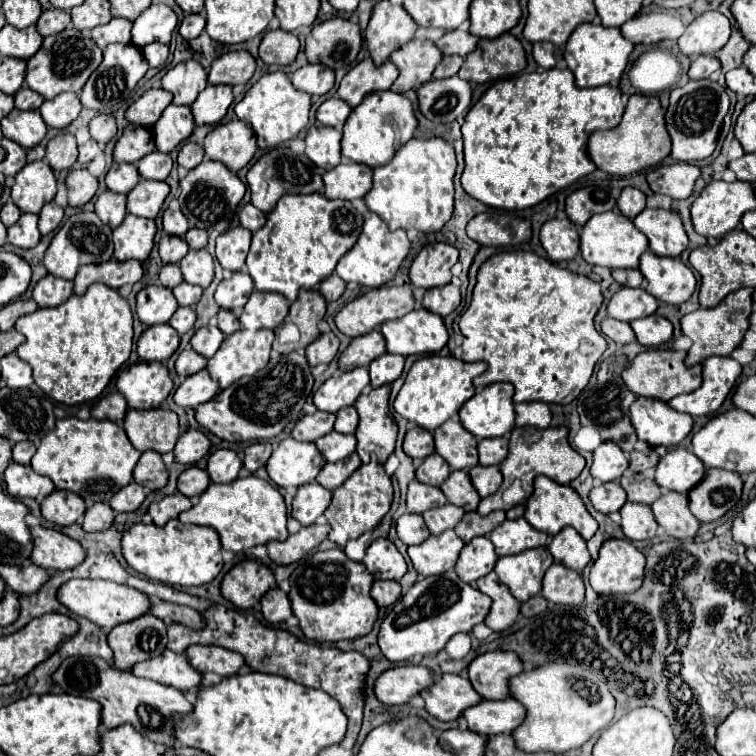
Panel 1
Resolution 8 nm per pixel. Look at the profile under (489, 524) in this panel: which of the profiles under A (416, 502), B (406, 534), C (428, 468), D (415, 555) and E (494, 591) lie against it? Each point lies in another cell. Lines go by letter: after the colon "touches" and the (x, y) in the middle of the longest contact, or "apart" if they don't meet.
A: apart
B: apart
C: apart
D: touches (458, 536)
E: apart

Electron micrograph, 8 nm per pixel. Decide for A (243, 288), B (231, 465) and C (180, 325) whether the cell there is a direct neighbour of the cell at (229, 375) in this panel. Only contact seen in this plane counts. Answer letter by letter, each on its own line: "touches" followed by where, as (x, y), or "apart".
A: apart
B: apart
C: apart

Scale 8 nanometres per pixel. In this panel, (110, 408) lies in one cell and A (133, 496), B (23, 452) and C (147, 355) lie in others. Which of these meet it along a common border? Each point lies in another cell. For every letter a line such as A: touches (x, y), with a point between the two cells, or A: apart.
A: apart
B: apart
C: apart

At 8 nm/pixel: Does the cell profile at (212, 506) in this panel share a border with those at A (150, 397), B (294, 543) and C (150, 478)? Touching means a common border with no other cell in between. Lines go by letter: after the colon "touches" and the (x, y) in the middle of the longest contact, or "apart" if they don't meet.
A: apart
B: touches (277, 540)
C: apart

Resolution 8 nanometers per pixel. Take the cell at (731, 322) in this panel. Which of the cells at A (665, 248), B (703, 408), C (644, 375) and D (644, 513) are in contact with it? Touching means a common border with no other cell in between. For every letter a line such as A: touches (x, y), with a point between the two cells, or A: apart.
A: apart
B: touches (717, 355)
C: touches (689, 366)
D: apart

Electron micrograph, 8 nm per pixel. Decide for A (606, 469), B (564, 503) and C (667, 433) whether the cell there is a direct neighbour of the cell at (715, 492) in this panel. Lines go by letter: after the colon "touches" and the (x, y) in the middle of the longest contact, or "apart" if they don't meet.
A: apart
B: apart
C: apart

